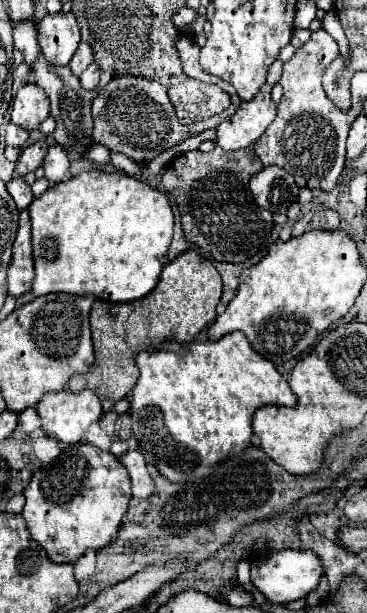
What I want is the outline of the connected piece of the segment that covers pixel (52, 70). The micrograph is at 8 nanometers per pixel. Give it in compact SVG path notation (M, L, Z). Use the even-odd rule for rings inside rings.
M43 55L35 61L33 73L35 73L35 79L37 79L35 83L39 87L43 87L43 91L47 93L47 97L51 101L51 115L57 121L57 127L53 131L53 139L67 151L71 161L85 159L85 153L93 145L93 137L91 137L91 133L93 133L91 103L93 103L97 93L83 89L79 79L71 73L69 67L55 67Z

